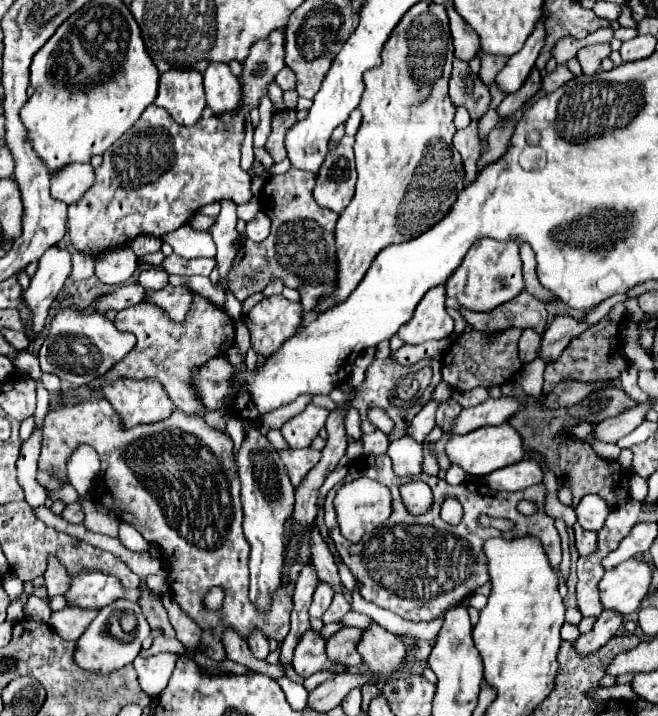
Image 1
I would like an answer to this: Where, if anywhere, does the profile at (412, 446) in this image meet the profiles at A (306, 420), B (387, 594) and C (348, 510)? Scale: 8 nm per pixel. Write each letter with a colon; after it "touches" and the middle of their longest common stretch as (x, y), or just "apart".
A: apart
B: touches (393, 468)
C: apart

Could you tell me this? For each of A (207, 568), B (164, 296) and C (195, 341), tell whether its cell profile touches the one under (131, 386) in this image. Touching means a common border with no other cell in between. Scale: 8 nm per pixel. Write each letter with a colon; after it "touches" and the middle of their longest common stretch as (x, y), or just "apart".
A: touches (136, 425)
B: apart
C: touches (143, 379)

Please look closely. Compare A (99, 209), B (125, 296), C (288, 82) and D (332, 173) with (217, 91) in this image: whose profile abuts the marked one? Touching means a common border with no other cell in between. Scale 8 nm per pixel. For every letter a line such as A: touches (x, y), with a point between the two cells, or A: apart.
A: touches (239, 100)
B: apart
C: apart
D: apart

